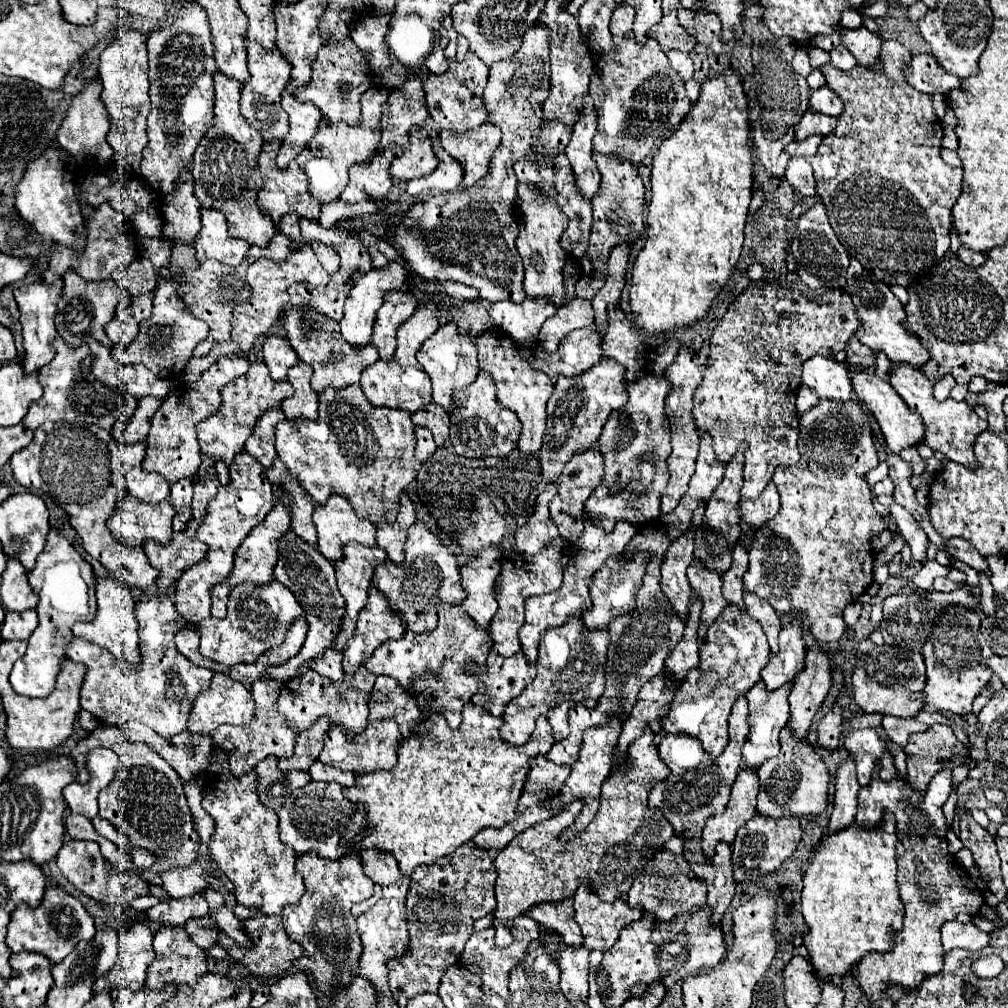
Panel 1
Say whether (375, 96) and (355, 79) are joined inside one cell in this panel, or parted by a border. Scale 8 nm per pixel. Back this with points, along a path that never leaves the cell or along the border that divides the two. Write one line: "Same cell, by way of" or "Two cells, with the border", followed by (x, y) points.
Two cells, with the border (323, 120), (328, 123), (342, 122), (346, 123), (346, 125), (360, 126), (362, 118), (360, 99), (374, 82)

